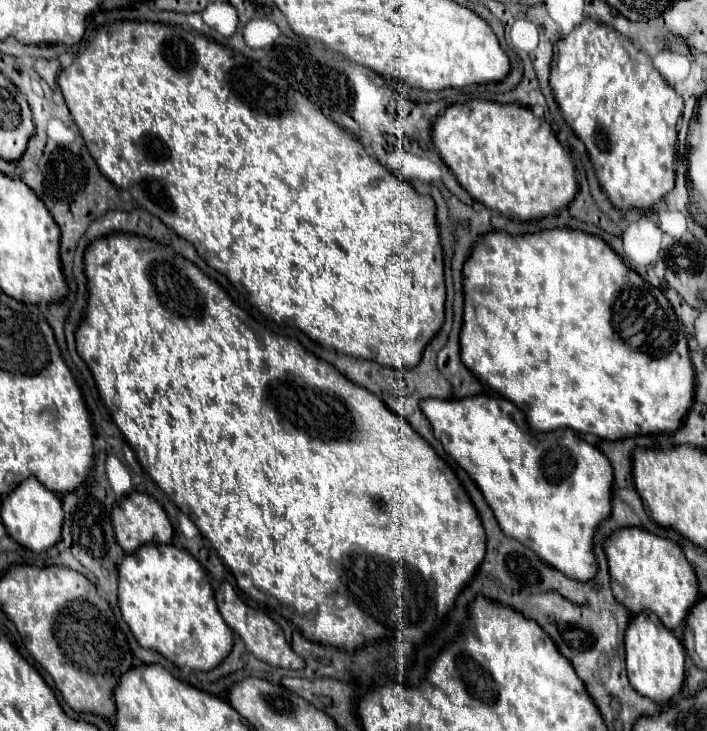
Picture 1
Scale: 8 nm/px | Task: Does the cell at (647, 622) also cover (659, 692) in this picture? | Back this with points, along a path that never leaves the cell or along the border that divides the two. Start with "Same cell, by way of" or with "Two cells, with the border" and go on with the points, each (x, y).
Same cell, by way of (651, 637), (653, 690)

